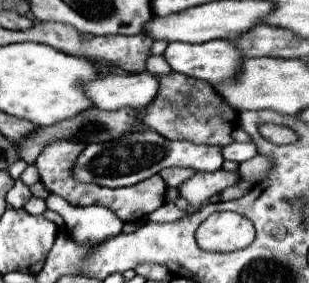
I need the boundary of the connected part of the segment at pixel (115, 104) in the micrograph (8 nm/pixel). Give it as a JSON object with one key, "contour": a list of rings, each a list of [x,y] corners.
{"contour":[[[103,73],[93,83],[85,85],[85,93],[93,99],[95,107],[115,109],[145,109],[159,91],[159,79],[151,73]]]}

